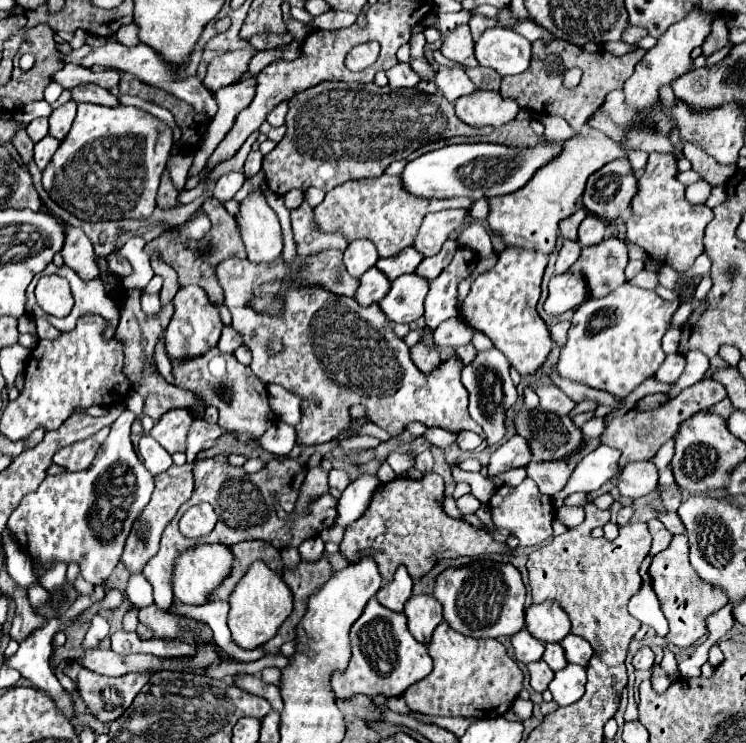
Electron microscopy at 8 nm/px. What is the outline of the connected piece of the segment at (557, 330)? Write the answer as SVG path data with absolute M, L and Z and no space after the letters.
M560 321L560 323L556 323L554 327L550 327L552 339L554 339L558 345L562 345L562 343L566 341L566 333L568 333L568 329L570 329L570 321Z

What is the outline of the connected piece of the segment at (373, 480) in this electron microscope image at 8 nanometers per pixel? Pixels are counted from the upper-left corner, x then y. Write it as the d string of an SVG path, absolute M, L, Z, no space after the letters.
M360 471L354 477L354 481L342 491L342 495L338 499L336 525L346 529L356 519L360 519L360 515L368 509L368 505L372 501L372 495L374 495L374 489L378 485L380 485L380 479L376 475Z

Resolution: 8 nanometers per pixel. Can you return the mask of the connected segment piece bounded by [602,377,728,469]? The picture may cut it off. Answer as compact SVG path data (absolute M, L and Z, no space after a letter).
M702 379L700 383L684 389L682 393L678 393L670 403L654 409L654 411L644 411L644 413L638 413L638 411L628 411L626 415L618 417L618 419L612 419L612 423L604 429L602 433L602 443L604 445L610 445L610 447L616 447L622 451L620 455L620 467L624 469L628 463L634 463L634 461L646 461L646 459L652 459L656 455L656 451L676 435L678 431L678 425L692 417L694 413L710 407L710 405L716 405L718 401L722 401L724 397L728 395L726 387L714 379Z

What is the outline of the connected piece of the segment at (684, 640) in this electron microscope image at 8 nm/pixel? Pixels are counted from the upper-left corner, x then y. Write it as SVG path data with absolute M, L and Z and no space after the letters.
M674 535L672 543L668 545L668 549L664 549L658 555L652 557L648 573L650 573L650 579L652 579L654 593L658 595L662 611L664 611L668 623L670 623L670 631L664 637L664 641L666 643L674 643L676 647L690 647L700 637L708 635L706 619L714 611L722 609L728 603L728 599L726 599L726 593L722 589L702 581L700 575L690 565L686 535Z

